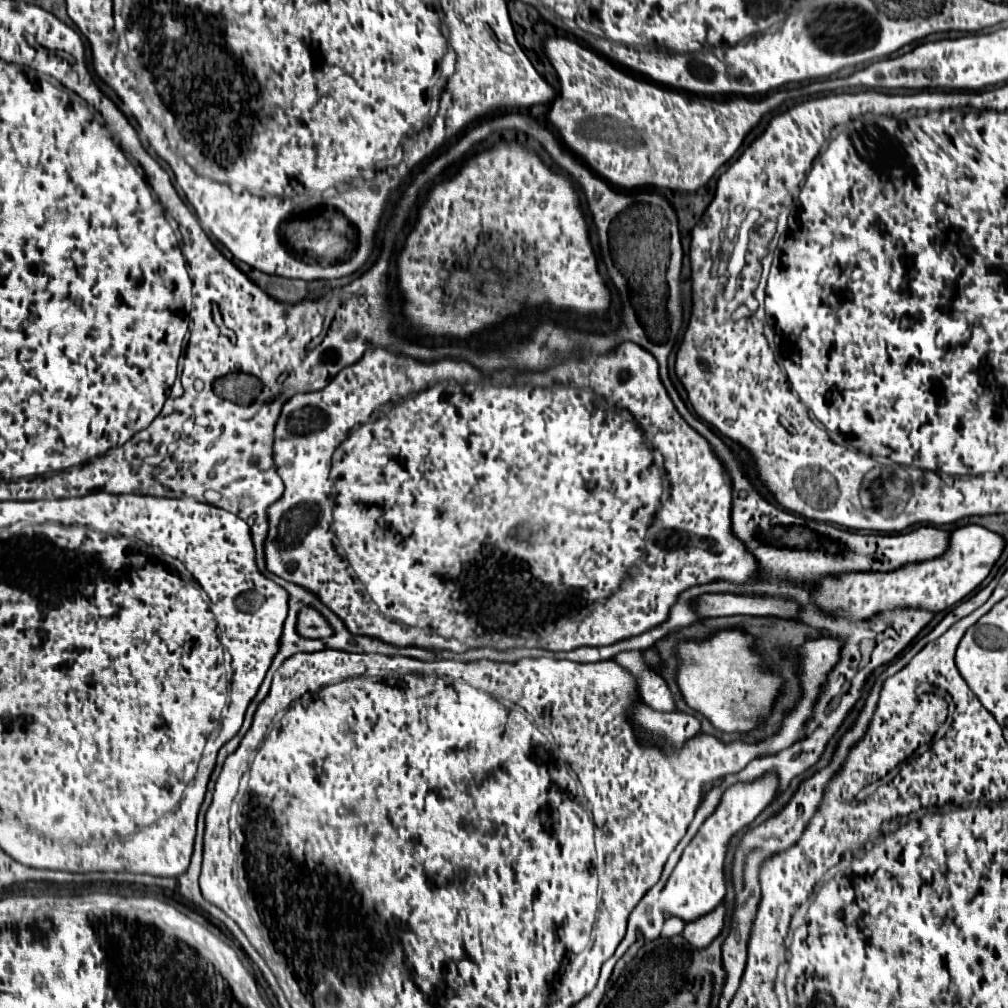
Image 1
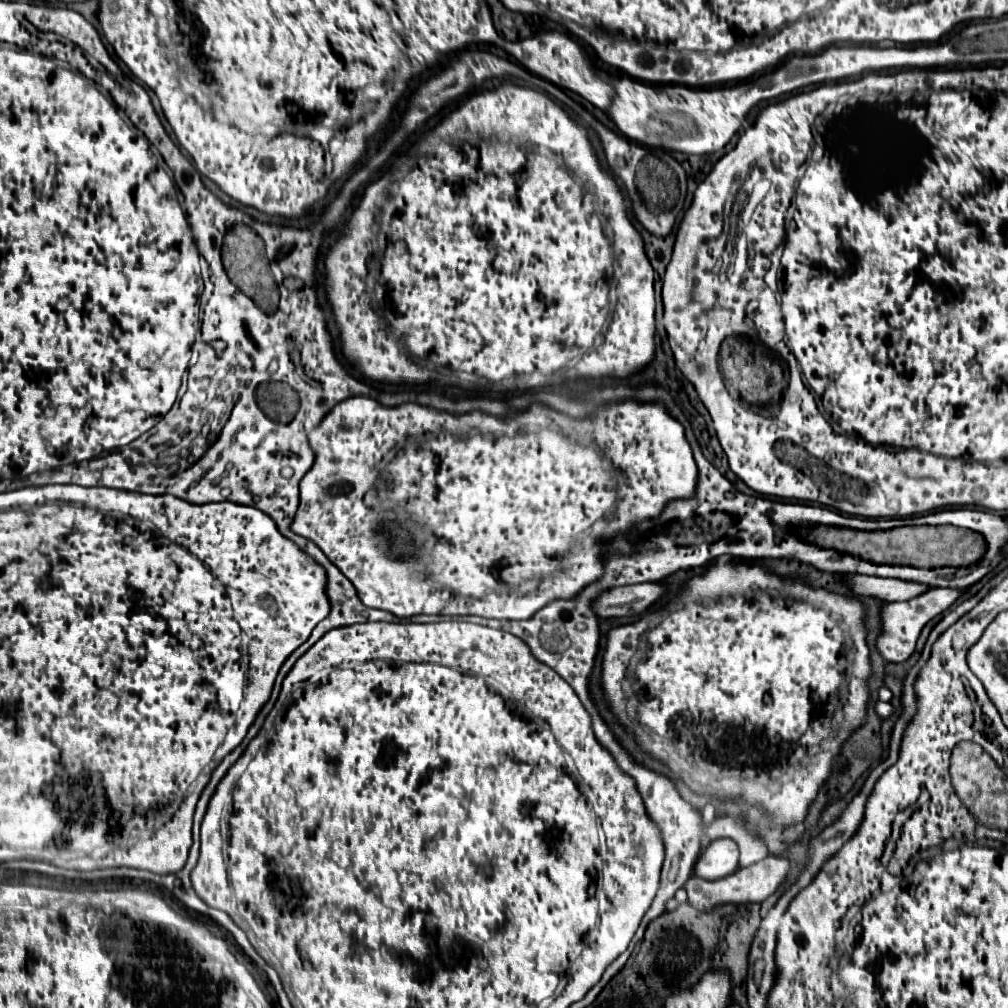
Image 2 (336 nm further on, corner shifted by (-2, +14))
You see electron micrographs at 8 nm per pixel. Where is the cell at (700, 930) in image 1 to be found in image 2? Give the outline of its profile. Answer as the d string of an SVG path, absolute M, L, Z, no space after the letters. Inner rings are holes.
M767 856L763 858L761 862L755 862L747 868L739 868L735 874L731 876L725 876L721 880L713 880L713 882L707 882L707 880L701 880L697 876L691 876L685 884L685 892L687 892L687 898L689 898L689 904L693 908L699 908L699 912L711 912L711 908L715 908L715 904L729 904L729 902L737 902L737 904L743 904L743 902L763 902L769 894L773 894L777 890L777 886L785 880L789 872L789 862L785 858L779 858L779 856Z

